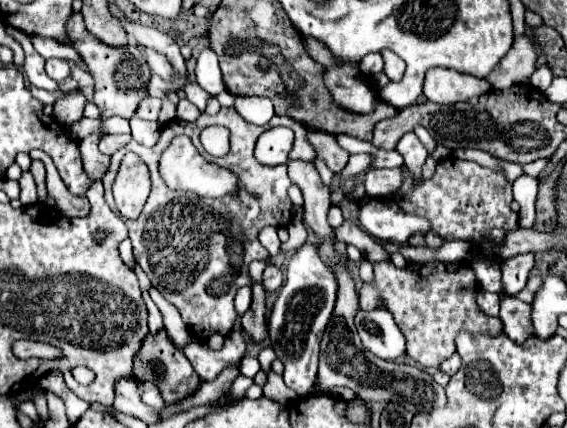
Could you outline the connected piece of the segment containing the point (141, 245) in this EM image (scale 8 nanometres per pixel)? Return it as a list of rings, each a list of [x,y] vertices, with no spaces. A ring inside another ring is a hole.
[[[220,108],[216,116],[200,114],[196,122],[184,122],[184,120],[172,120],[162,130],[160,142],[152,148],[146,148],[138,144],[136,140],[130,140],[122,150],[118,150],[110,158],[110,166],[102,178],[104,190],[106,190],[106,202],[114,212],[118,208],[114,206],[112,198],[112,182],[116,178],[116,172],[120,168],[120,162],[126,152],[138,154],[146,166],[150,168],[152,176],[152,194],[142,210],[142,214],[136,220],[124,220],[130,230],[130,240],[134,248],[136,262],[150,278],[152,286],[168,300],[172,302],[178,312],[182,314],[182,320],[192,330],[192,334],[200,340],[208,340],[214,332],[220,332],[222,336],[232,332],[232,326],[236,322],[236,310],[234,310],[234,294],[238,288],[250,284],[248,266],[252,260],[266,260],[268,250],[260,244],[258,234],[266,226],[280,228],[280,220],[290,220],[290,178],[286,172],[286,164],[280,166],[264,166],[254,158],[254,144],[262,132],[274,126],[286,126],[292,128],[296,138],[290,152],[290,160],[314,160],[316,152],[306,142],[306,128],[298,124],[292,118],[286,116],[274,116],[266,126],[254,126],[246,122],[234,108]],[[210,124],[222,124],[230,131],[230,152],[228,156],[214,158],[218,166],[240,174],[238,180],[238,192],[236,196],[230,196],[230,204],[226,200],[208,200],[192,196],[188,200],[180,198],[176,200],[176,192],[168,190],[164,180],[158,172],[158,160],[162,152],[168,148],[170,140],[174,136],[186,134],[192,138],[192,142],[200,142],[200,130]]]

